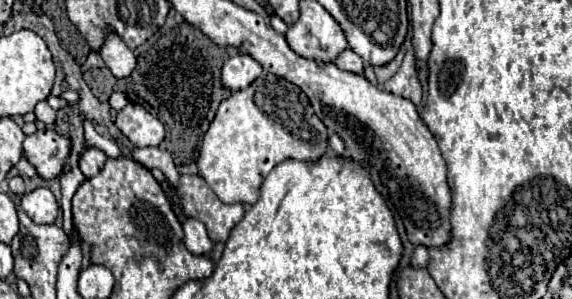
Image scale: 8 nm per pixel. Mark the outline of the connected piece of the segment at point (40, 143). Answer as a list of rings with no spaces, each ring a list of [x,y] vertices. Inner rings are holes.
[[[37,130],[23,142],[25,158],[37,168],[41,178],[57,178],[71,154],[71,138],[57,130]]]

